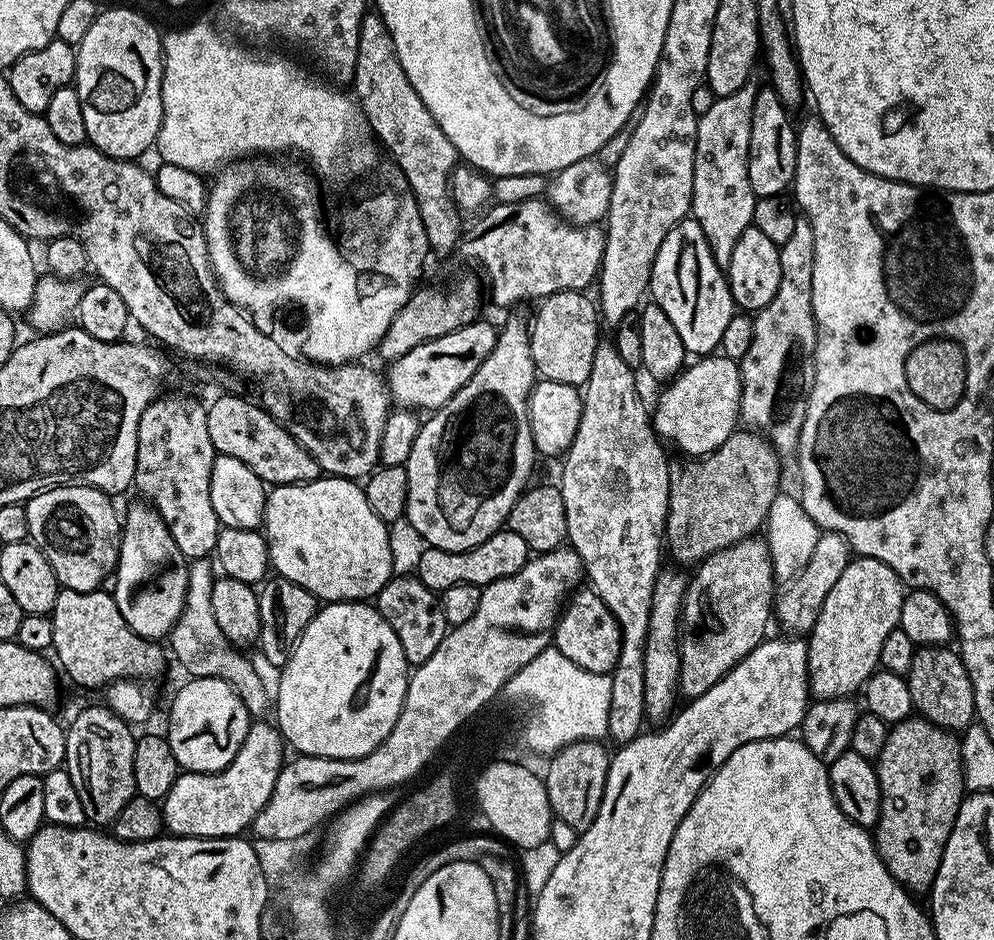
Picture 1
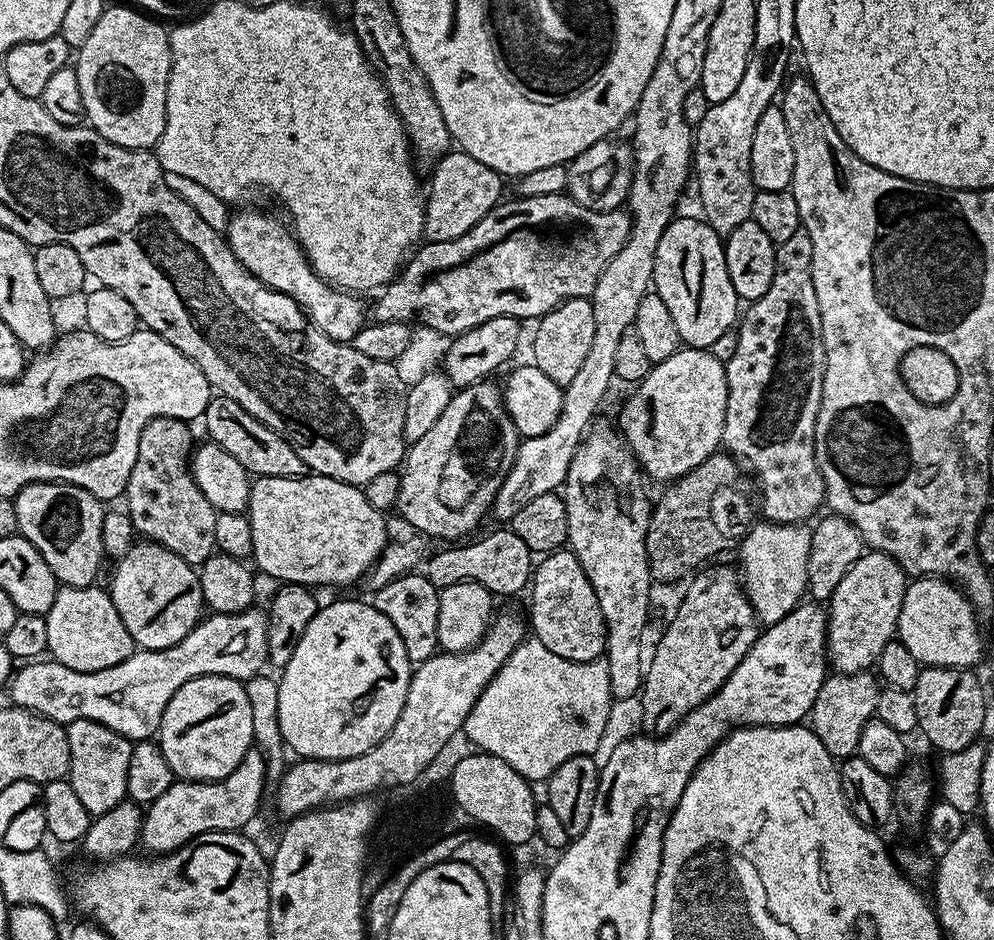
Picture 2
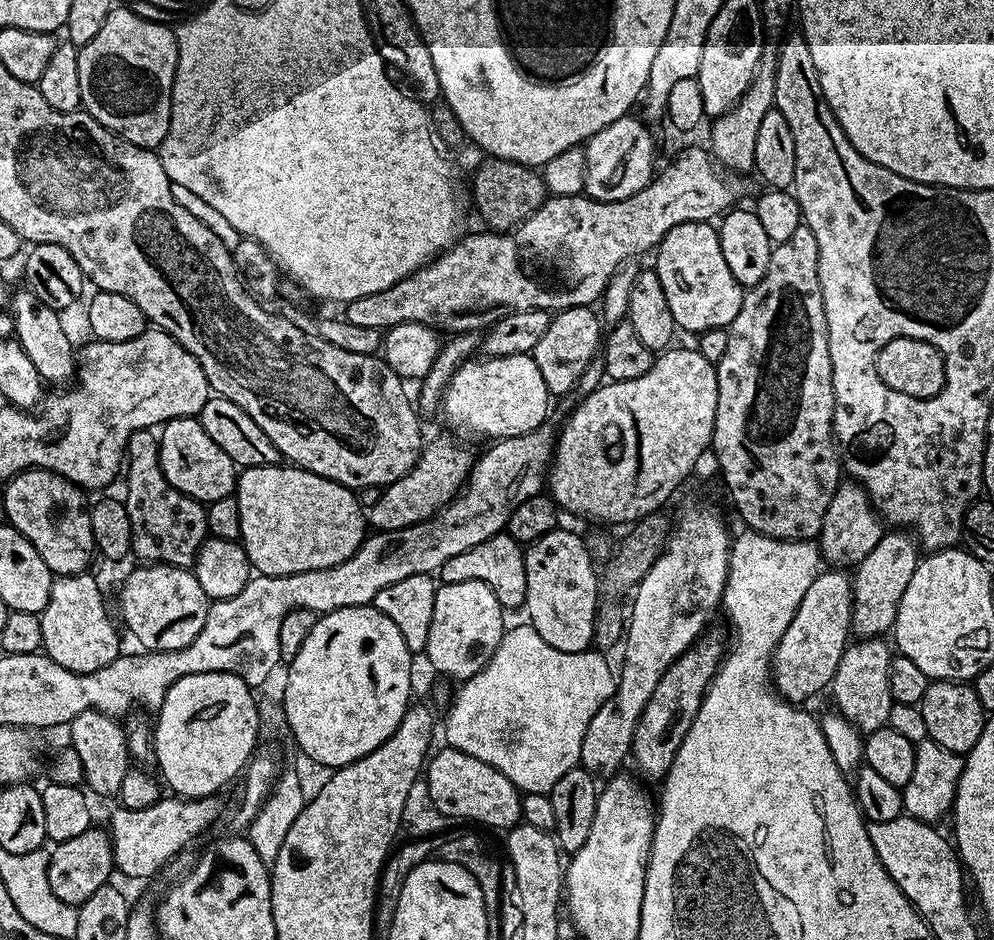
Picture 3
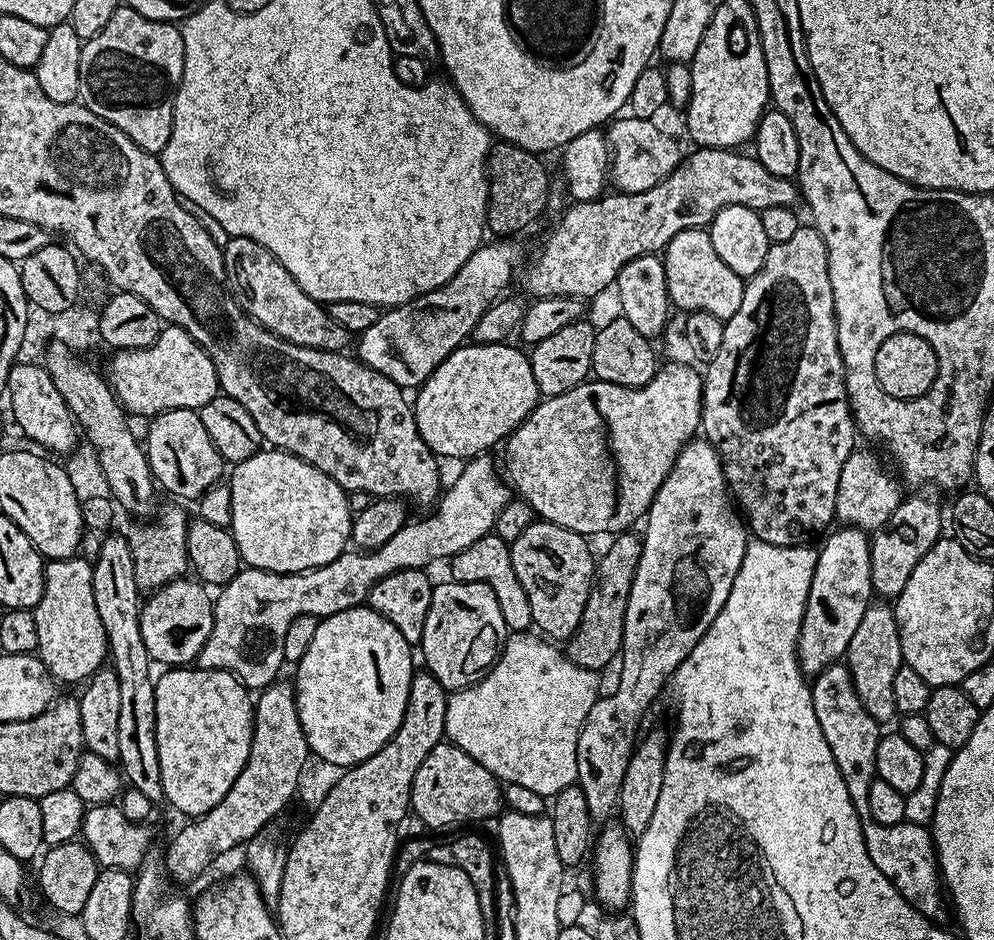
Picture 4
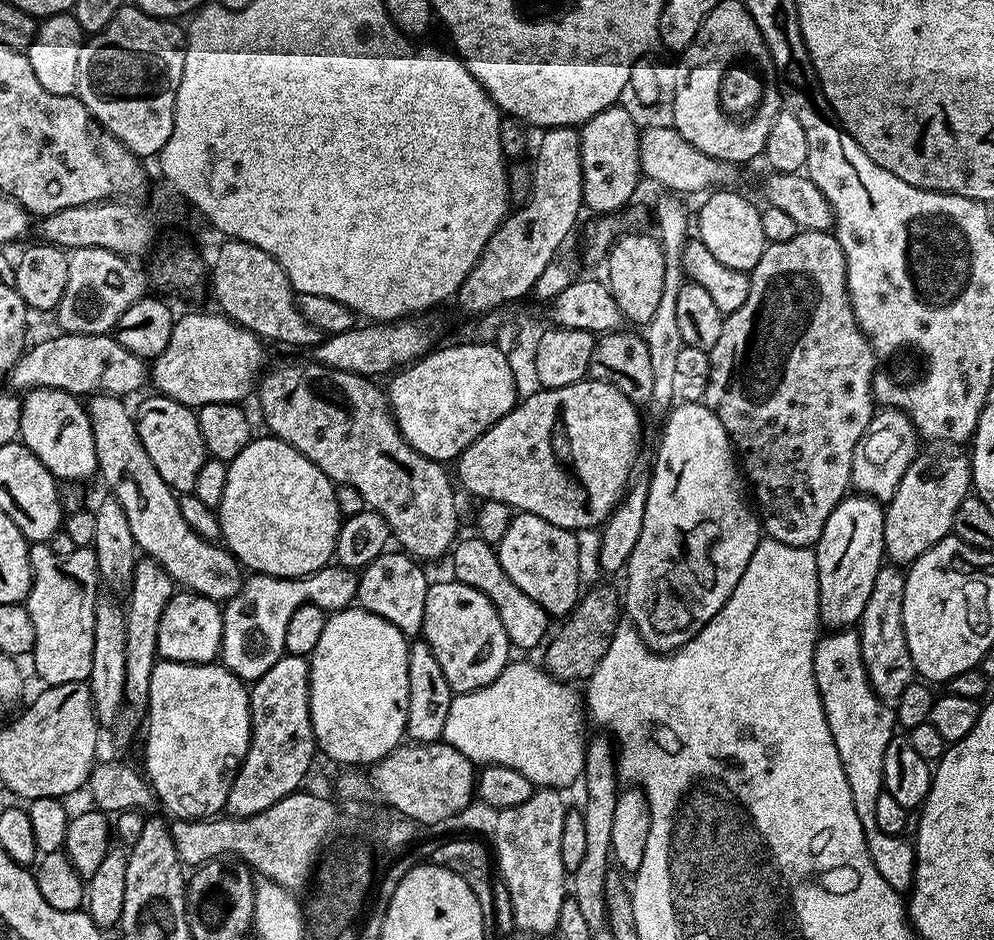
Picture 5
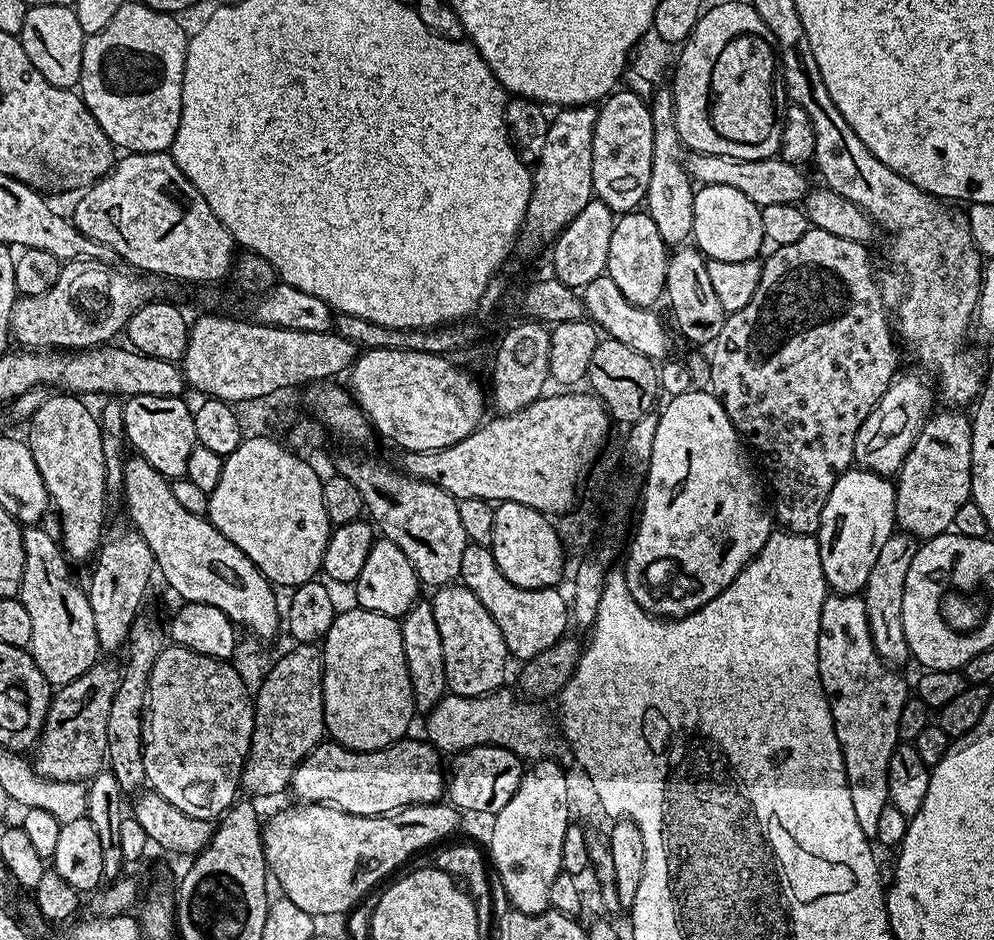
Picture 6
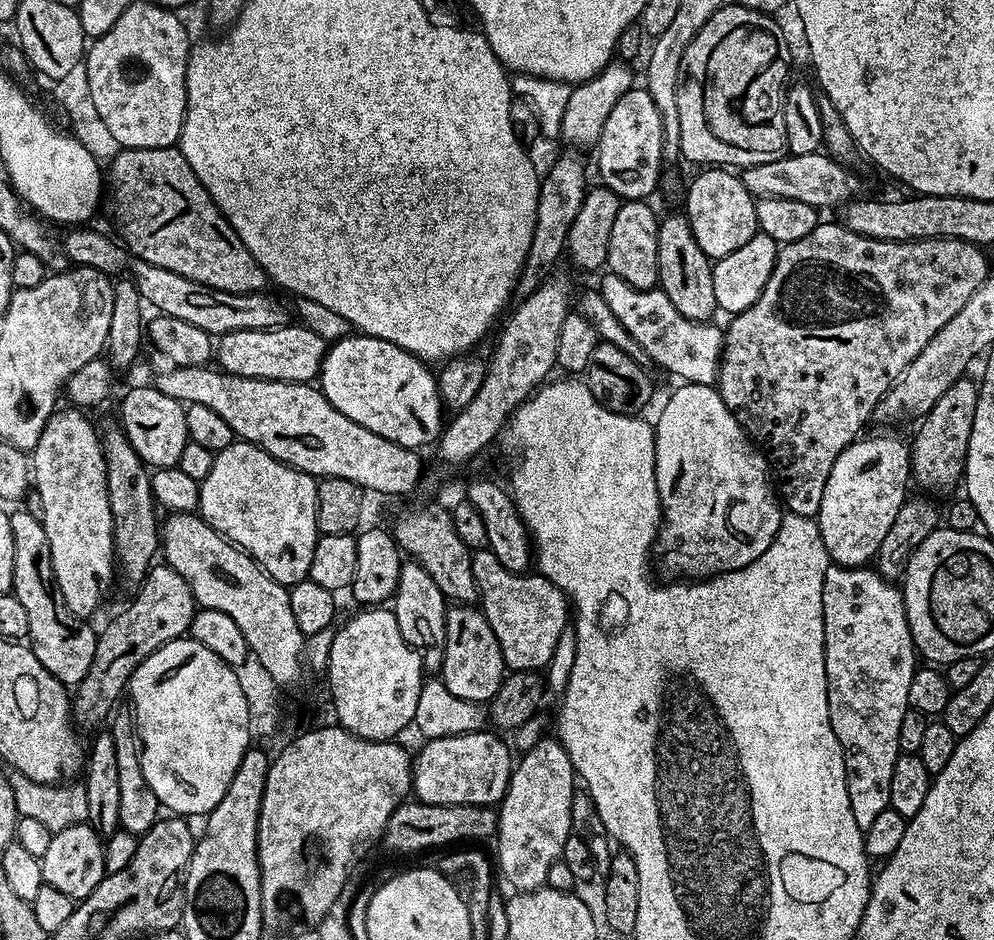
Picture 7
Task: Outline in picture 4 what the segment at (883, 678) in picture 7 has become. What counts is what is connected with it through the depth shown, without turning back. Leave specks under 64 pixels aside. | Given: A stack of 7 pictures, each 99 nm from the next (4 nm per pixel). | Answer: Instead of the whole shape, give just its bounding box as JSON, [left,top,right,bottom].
[811,662,946,922]

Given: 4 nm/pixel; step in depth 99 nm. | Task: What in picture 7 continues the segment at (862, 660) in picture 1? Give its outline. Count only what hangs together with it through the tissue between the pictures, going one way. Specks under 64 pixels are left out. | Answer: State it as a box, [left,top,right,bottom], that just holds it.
[910,378,978,492]

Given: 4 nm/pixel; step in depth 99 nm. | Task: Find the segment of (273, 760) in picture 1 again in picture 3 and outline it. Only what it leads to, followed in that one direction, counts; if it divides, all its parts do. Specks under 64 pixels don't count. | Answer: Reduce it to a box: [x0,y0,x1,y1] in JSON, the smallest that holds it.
[112,795,220,880]

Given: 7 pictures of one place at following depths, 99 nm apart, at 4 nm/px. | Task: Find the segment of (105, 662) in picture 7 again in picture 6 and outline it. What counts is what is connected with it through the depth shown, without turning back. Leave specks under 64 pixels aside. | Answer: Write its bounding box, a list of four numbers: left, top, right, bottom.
[34,662,120,782]

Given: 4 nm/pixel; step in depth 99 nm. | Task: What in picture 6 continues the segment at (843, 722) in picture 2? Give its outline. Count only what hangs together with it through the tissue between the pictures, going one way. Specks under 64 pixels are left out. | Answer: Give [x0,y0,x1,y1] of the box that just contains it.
[862,530,917,666]

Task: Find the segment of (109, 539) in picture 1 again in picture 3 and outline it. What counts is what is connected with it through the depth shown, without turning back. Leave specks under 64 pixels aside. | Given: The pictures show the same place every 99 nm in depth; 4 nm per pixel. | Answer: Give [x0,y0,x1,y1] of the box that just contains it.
[2,468,97,576]

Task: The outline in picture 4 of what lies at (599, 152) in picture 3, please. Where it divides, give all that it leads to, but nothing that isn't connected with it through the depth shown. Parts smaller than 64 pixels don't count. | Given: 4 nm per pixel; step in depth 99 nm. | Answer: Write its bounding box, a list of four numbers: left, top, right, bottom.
[606,116,682,192]

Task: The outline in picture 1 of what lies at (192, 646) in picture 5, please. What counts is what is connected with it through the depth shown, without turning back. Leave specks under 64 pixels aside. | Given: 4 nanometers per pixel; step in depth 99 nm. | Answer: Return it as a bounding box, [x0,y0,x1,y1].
[111,502,188,641]

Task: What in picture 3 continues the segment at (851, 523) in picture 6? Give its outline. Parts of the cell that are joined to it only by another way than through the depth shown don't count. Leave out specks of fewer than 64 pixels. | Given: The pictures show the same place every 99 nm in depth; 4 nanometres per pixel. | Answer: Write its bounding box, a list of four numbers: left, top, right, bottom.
[772,570,852,706]

